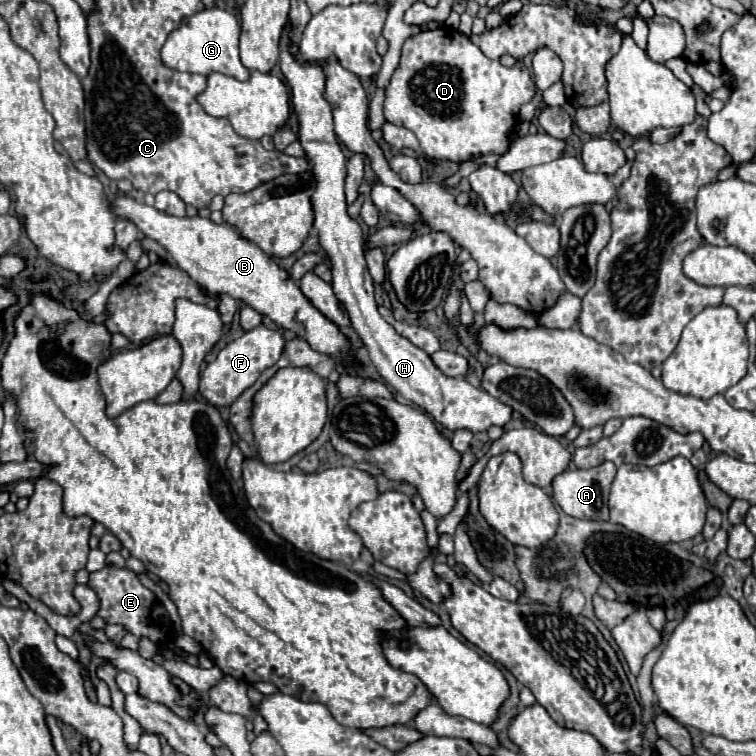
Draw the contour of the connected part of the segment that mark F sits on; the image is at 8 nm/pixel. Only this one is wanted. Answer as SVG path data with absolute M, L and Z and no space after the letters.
M260 324L258 328L244 332L240 338L232 340L226 348L220 350L214 362L210 362L200 378L200 394L216 406L230 406L246 388L250 388L258 376L274 366L284 350L284 336L276 328L268 328Z

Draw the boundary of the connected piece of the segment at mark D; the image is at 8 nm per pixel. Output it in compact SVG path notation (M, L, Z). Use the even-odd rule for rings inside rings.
M444 26L418 32L404 42L400 64L386 88L384 116L386 122L412 130L418 136L420 148L426 156L436 160L466 162L472 156L504 154L508 150L512 142L508 132L518 124L518 110L522 104L532 100L534 90L536 86L532 82L530 70L522 60L518 60L512 68L506 68L498 60L486 58L484 52L468 36L450 26Z

